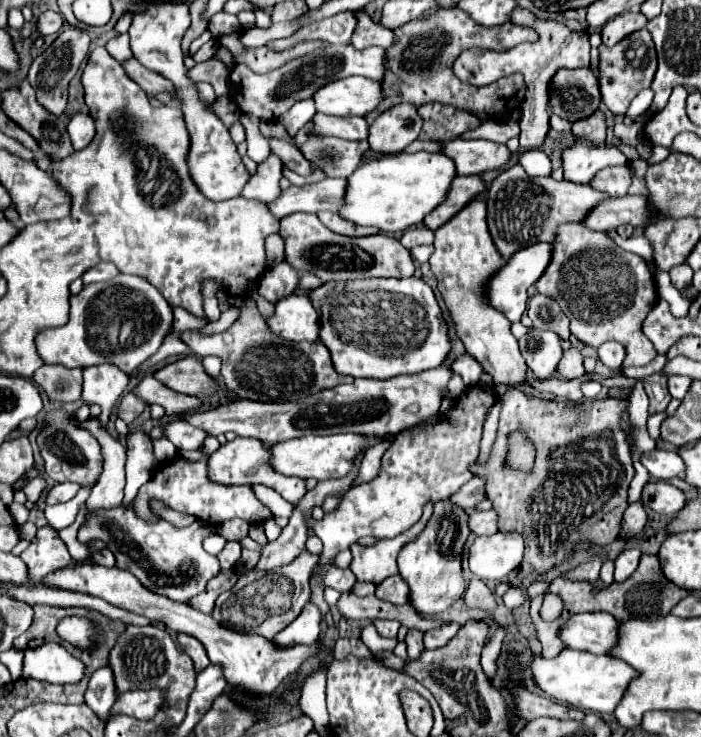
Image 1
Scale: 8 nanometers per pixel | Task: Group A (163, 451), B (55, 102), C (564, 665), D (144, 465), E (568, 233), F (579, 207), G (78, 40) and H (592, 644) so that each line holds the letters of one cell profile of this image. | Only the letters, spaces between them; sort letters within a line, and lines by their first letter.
A
B G
C
D
E
F
H

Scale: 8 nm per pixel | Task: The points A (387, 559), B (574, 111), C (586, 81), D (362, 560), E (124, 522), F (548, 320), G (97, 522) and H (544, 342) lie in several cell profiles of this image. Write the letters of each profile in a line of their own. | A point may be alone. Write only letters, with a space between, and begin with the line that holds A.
A D
B C
E G
F
H

